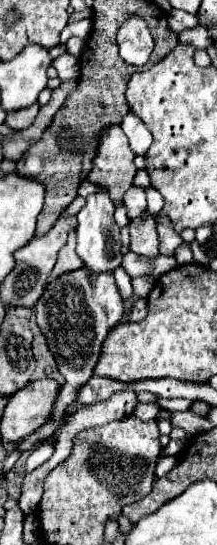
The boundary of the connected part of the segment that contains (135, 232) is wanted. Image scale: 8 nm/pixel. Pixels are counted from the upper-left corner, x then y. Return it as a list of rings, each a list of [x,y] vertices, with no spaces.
[[[136,218],[130,222],[130,250],[136,252],[136,254],[142,254],[147,258],[156,257],[158,254],[158,232],[156,232],[156,224],[154,220],[142,220]]]

